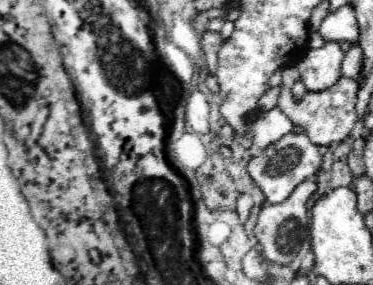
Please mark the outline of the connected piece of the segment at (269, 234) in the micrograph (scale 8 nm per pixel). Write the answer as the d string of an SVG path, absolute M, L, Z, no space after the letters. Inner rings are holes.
M302 182L300 186L294 188L294 192L280 204L264 204L262 212L258 216L258 222L254 226L254 234L258 238L260 250L264 260L288 266L296 252L300 250L302 242L308 236L308 208L306 202L308 198L316 192L316 182Z

